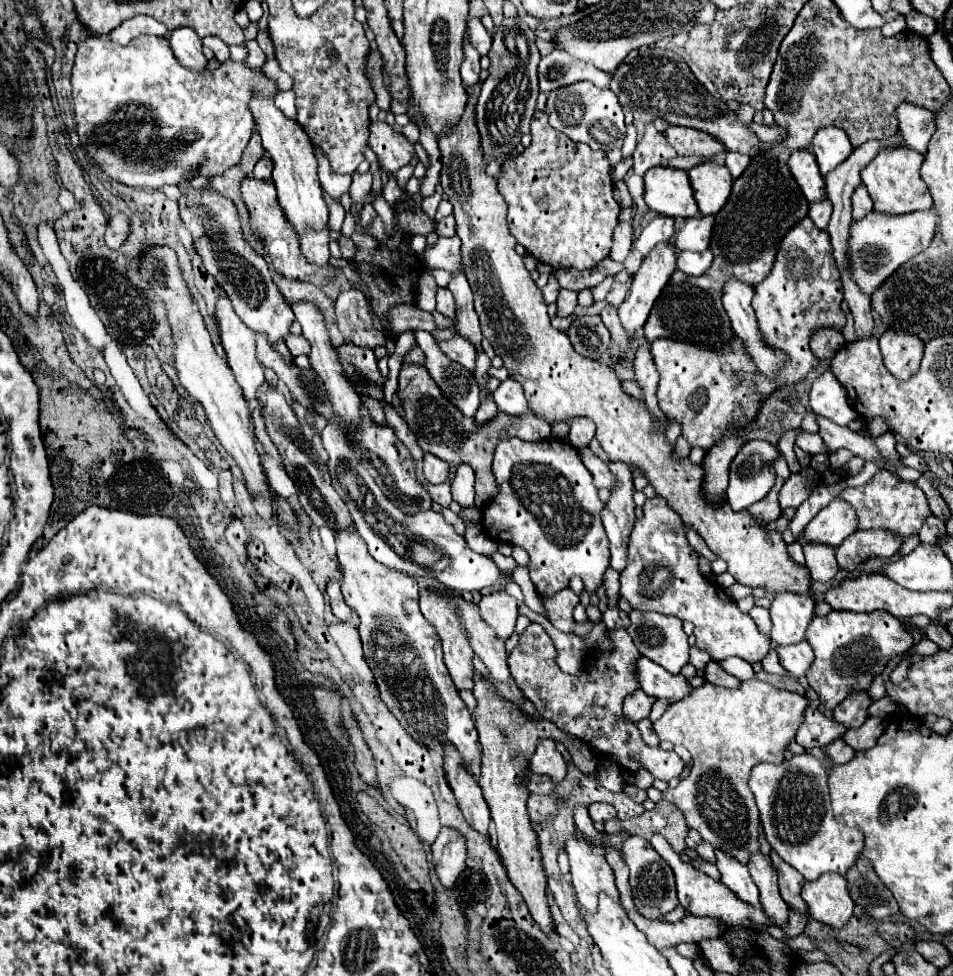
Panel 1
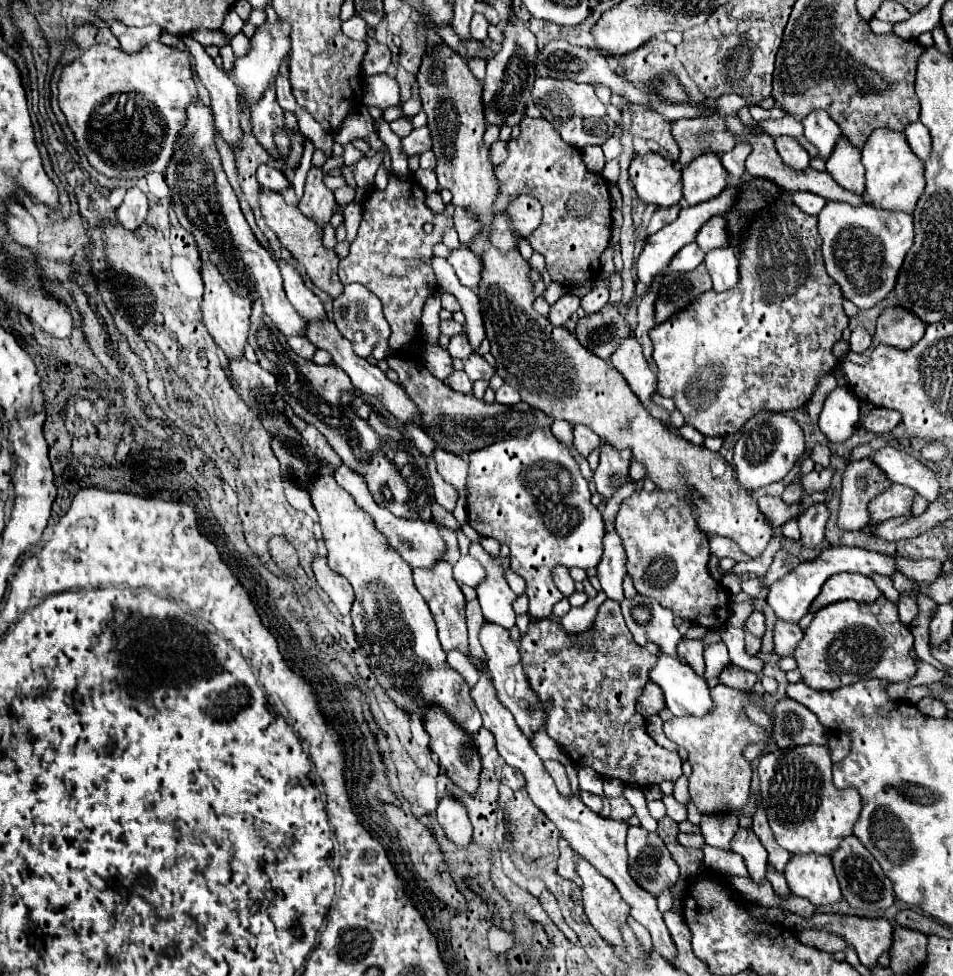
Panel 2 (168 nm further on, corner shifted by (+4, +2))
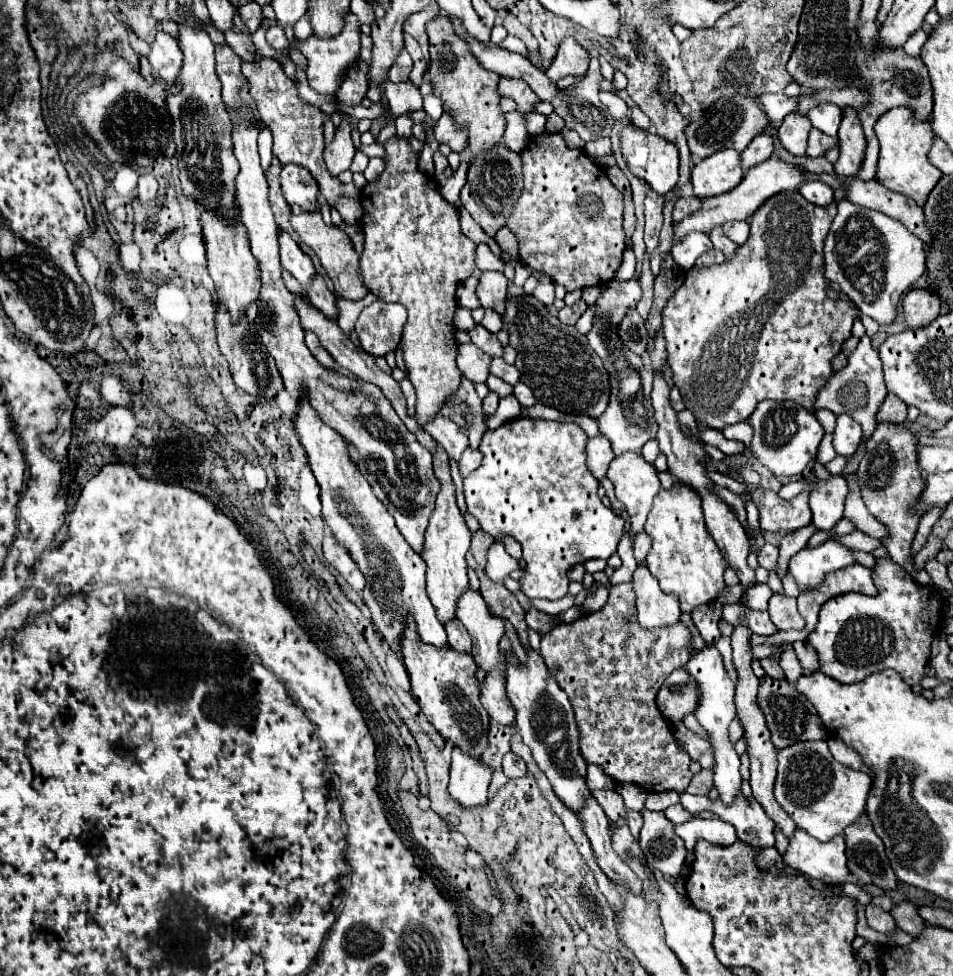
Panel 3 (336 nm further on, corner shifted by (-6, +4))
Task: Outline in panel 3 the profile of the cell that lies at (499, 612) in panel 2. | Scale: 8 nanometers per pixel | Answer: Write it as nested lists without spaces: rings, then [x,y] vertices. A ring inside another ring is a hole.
[[[494,542],[494,546],[490,546],[488,554],[486,554],[486,576],[492,582],[504,582],[504,578],[510,576],[510,572],[520,570],[518,560],[514,560],[502,542]]]

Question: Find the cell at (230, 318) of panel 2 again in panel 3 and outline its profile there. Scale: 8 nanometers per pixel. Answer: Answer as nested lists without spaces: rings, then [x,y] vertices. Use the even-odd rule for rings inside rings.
[[[206,210],[202,212],[202,228],[204,228],[208,272],[214,280],[216,298],[230,312],[232,322],[240,322],[248,306],[256,302],[260,294],[258,262],[254,262],[254,256],[250,254],[250,244],[246,242],[246,228],[242,226],[240,220],[236,220],[236,226],[226,226],[222,218],[214,218],[214,214],[206,214]]]

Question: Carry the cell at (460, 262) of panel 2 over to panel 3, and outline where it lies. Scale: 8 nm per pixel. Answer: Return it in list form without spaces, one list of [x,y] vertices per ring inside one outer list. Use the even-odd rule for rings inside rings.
[[[484,270],[480,274],[478,286],[476,286],[476,294],[478,300],[484,308],[492,308],[498,314],[502,314],[504,310],[504,298],[506,298],[506,276],[502,272],[496,270]]]

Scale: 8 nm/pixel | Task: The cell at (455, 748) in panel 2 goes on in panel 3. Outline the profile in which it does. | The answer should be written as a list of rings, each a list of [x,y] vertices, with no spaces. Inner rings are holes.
[[[408,616],[408,626],[404,632],[404,640],[402,640],[402,656],[404,656],[404,666],[408,670],[410,676],[410,684],[412,684],[412,694],[414,700],[418,702],[418,706],[422,708],[422,712],[426,714],[428,722],[440,732],[440,736],[450,742],[452,746],[460,748],[464,754],[472,756],[472,758],[482,758],[484,750],[488,748],[488,712],[480,702],[480,690],[476,684],[476,666],[472,656],[462,656],[452,648],[446,650],[438,650],[436,646],[424,644],[418,634],[414,634],[414,622],[410,622]]]

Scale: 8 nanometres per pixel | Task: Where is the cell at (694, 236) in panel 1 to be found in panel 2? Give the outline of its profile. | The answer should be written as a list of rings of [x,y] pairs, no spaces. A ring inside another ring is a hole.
[[[714,216],[710,218],[698,232],[696,236],[696,242],[698,246],[708,252],[712,248],[718,248],[718,246],[726,246],[728,244],[728,230],[724,228],[724,218],[722,216]]]

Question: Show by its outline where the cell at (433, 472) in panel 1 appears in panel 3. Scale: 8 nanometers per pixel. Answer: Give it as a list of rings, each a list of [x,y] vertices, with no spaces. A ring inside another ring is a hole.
[[[464,450],[462,452],[462,458],[458,460],[458,466],[460,466],[460,474],[466,478],[470,472],[474,472],[482,462],[482,454],[478,450]]]

